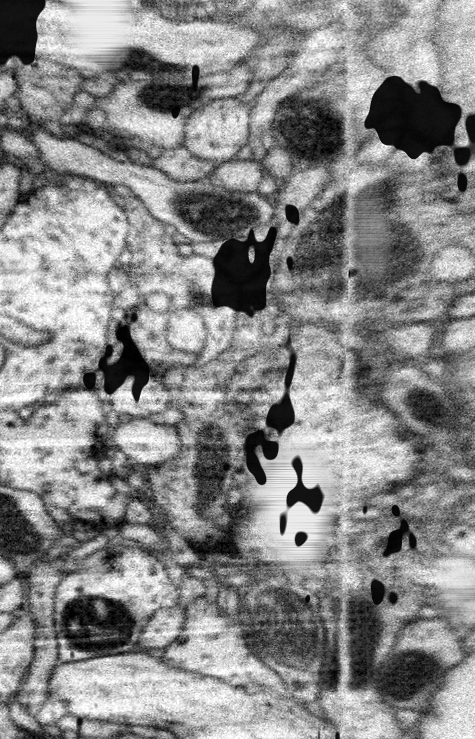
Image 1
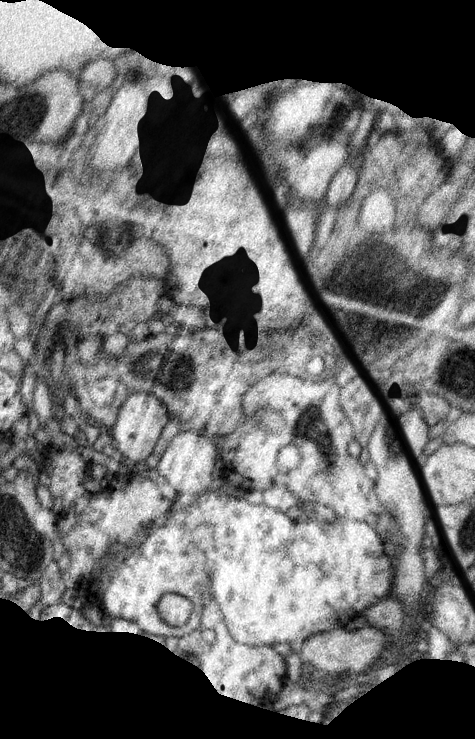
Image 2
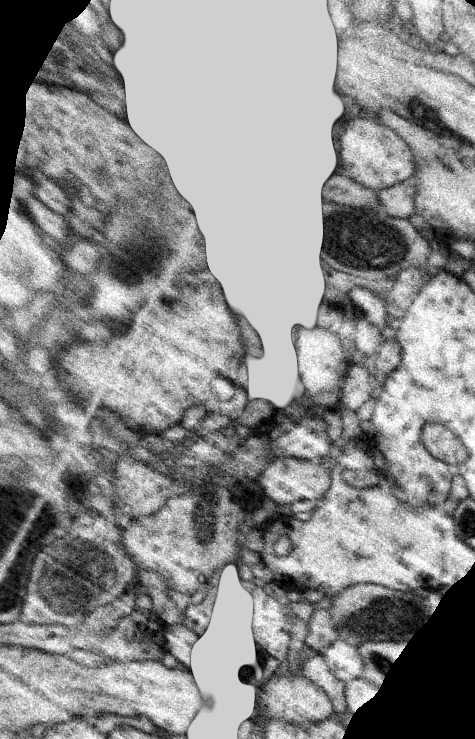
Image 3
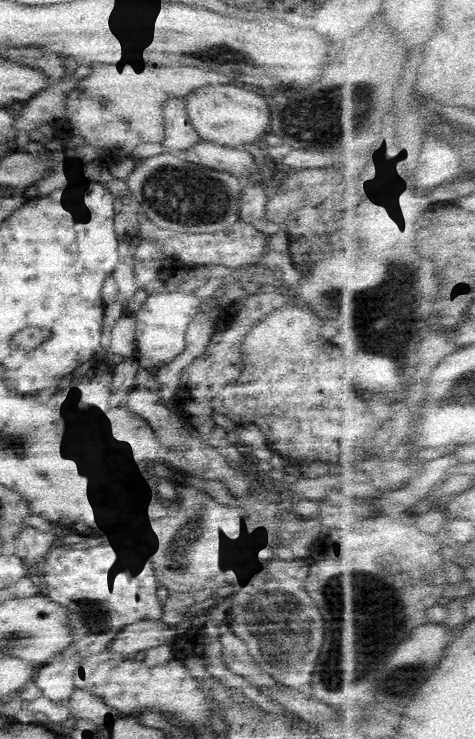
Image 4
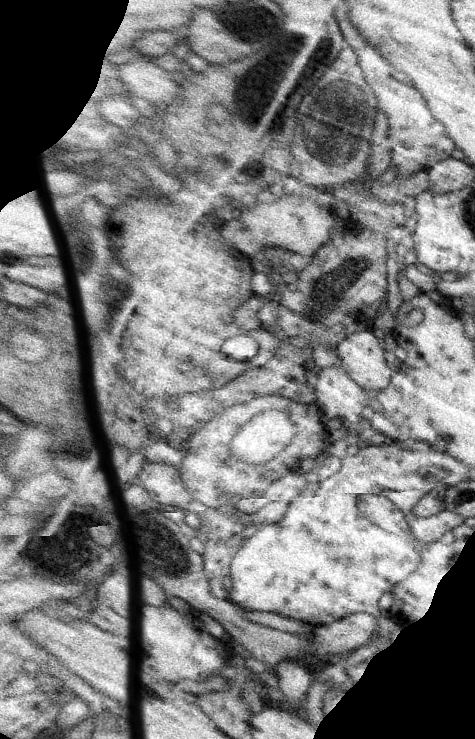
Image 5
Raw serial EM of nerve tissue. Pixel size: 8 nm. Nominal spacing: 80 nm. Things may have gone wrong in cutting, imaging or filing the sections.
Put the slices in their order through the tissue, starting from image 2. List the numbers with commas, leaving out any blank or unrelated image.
2, 1, 5, 3, 4

